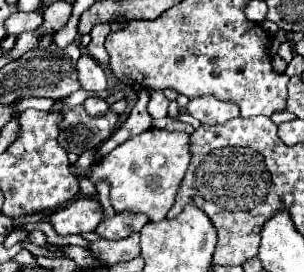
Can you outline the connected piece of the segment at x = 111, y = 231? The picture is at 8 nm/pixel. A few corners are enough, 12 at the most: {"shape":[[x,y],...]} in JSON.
{"shape":[[120,212],[98,226],[108,240],[128,238],[148,222],[146,214]]}

